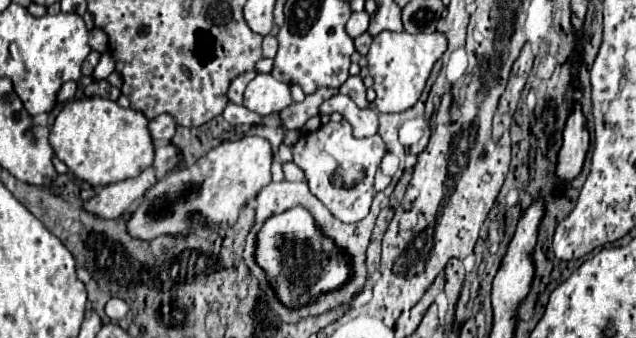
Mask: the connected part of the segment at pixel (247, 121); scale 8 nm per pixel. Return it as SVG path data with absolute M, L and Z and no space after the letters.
M228 103L224 109L224 119L234 127L234 125L258 125L258 123L268 123L270 119L276 119L280 123L278 115L270 115L270 117L260 117L252 111L248 111L244 105L236 105L236 103Z

